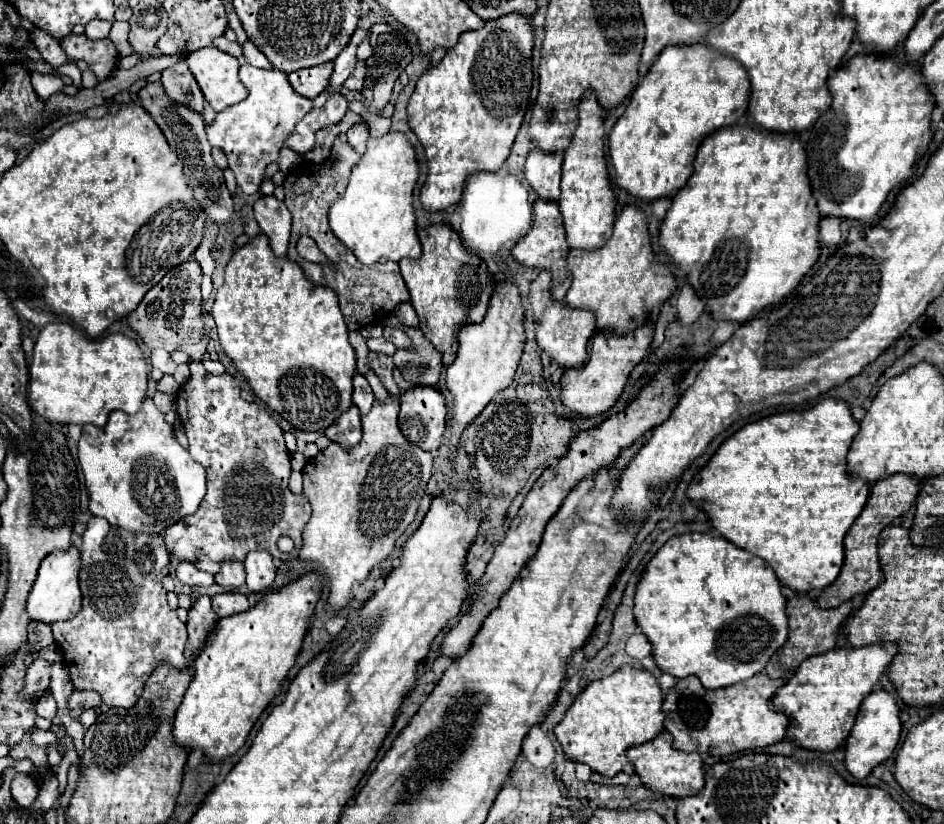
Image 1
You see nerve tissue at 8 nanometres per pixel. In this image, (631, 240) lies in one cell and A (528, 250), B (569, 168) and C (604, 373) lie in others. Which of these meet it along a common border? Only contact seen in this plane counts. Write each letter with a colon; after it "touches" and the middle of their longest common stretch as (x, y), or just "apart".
A: touches (570, 274)
B: touches (599, 247)
C: touches (622, 335)

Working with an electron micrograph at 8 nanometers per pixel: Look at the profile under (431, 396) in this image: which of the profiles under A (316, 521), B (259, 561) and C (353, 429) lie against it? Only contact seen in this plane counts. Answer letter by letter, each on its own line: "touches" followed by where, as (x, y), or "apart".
A: touches (404, 436)
B: apart
C: apart

